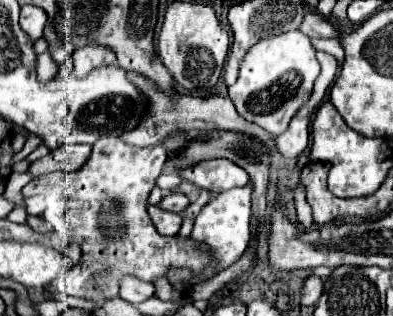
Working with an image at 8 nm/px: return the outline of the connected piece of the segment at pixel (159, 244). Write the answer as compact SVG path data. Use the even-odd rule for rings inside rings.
M105 136L93 144L89 160L71 174L75 184L73 194L69 196L69 222L75 234L73 240L83 250L83 260L53 282L57 290L89 300L91 288L87 288L87 280L107 268L115 270L113 278L117 278L117 282L123 274L155 282L157 278L167 276L169 268L189 268L193 272L191 284L203 282L201 270L211 264L211 252L193 238L183 238L179 234L161 236L147 214L149 192L153 190L165 160L167 152L163 146L141 148L127 144L117 136Z

